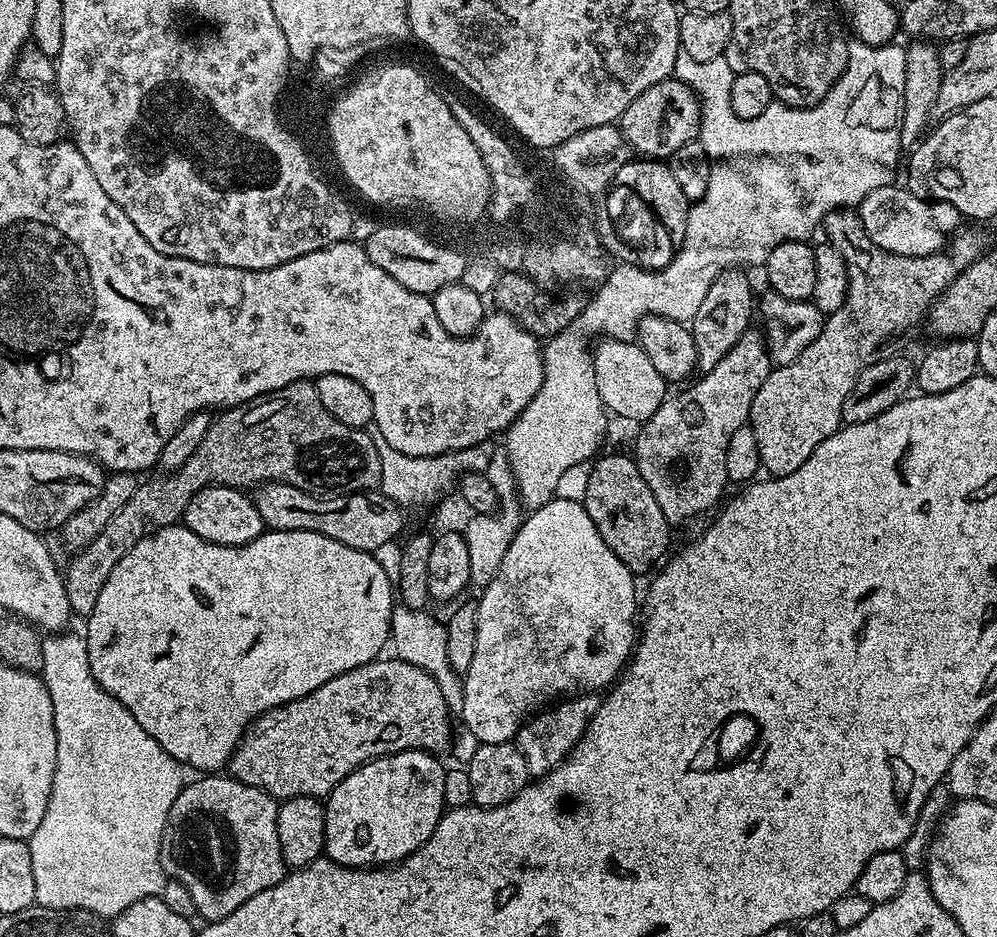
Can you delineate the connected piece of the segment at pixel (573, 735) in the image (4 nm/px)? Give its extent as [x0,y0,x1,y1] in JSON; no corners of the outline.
[515,694,601,778]

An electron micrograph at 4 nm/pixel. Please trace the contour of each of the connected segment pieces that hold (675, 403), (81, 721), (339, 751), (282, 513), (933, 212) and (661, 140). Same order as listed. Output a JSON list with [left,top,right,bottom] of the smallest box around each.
[[634,330,773,525],[27,634,186,918],[226,658,454,802],[254,480,405,553],[858,183,961,256],[620,78,700,158]]

